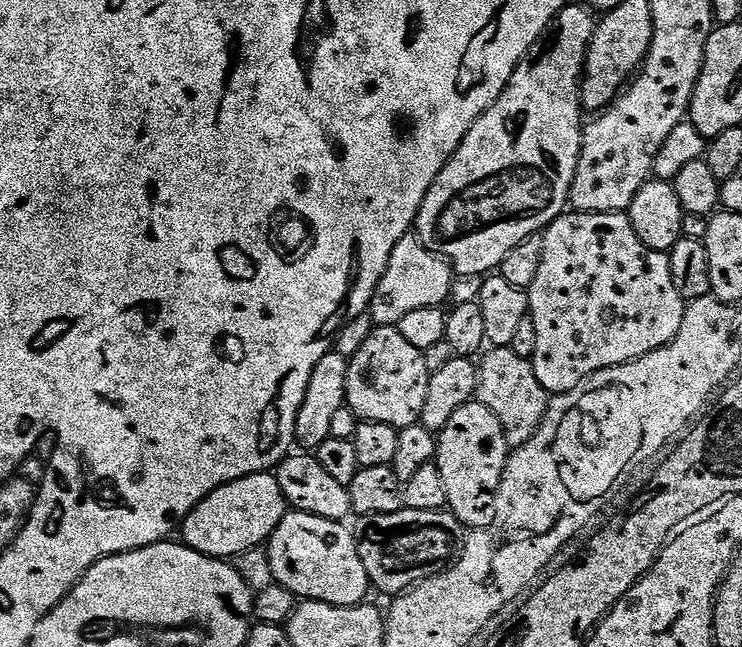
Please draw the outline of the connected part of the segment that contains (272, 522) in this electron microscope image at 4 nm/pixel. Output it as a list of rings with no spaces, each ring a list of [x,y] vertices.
[[[259,472],[238,478],[226,486],[218,486],[214,494],[202,498],[182,525],[183,543],[216,560],[231,561],[232,556],[252,552],[256,547],[267,545],[278,530],[278,522],[289,515],[288,500],[278,486],[278,478],[272,472]]]

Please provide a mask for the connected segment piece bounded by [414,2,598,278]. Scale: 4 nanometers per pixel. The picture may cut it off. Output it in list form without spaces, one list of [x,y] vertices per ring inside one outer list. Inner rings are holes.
[[[576,2],[569,3],[567,8],[562,9],[557,14],[555,20],[548,27],[547,34],[540,37],[538,43],[528,51],[523,62],[516,67],[510,82],[506,86],[506,90],[502,90],[498,102],[494,102],[494,106],[490,106],[490,110],[486,110],[486,114],[482,114],[482,118],[478,118],[478,122],[474,122],[474,126],[470,126],[470,134],[466,134],[466,138],[462,138],[462,146],[458,146],[458,150],[452,155],[450,162],[446,162],[442,174],[438,174],[438,178],[434,178],[434,186],[430,186],[430,190],[418,210],[414,234],[420,239],[422,246],[426,246],[431,252],[437,252],[437,254],[449,261],[452,265],[452,271],[457,277],[480,276],[479,278],[484,278],[495,273],[510,251],[514,250],[524,240],[527,240],[529,236],[543,233],[548,225],[565,215],[564,207],[566,209],[569,207],[568,195],[578,170],[580,141],[582,139],[580,82],[584,78],[586,54],[596,33],[598,23],[597,17],[583,3],[580,4],[576,4]]]

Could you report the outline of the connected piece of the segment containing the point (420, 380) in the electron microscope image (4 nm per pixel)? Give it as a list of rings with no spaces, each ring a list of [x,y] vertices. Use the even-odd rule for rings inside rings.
[[[399,327],[371,329],[373,332],[360,344],[356,353],[351,353],[346,374],[346,406],[354,410],[361,421],[386,422],[386,426],[394,426],[397,430],[405,430],[413,424],[419,425],[422,406],[426,402],[426,386],[430,375],[426,366],[424,353],[410,346],[406,338],[402,338]]]

